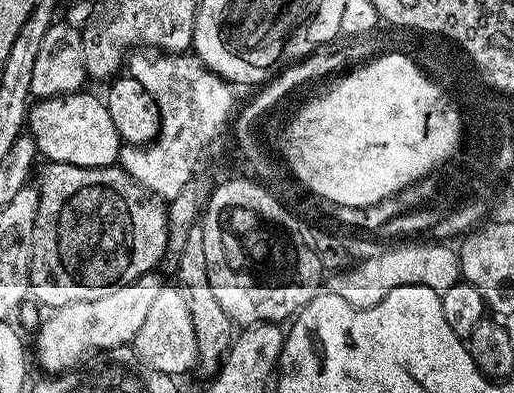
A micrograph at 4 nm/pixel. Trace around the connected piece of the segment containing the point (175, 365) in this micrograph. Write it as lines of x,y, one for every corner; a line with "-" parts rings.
173,284
162,285
158,298
147,312
147,320
143,320
143,328
133,337
131,349
143,364
170,376
185,374
193,365
198,365
195,324
191,324
191,312
180,288

